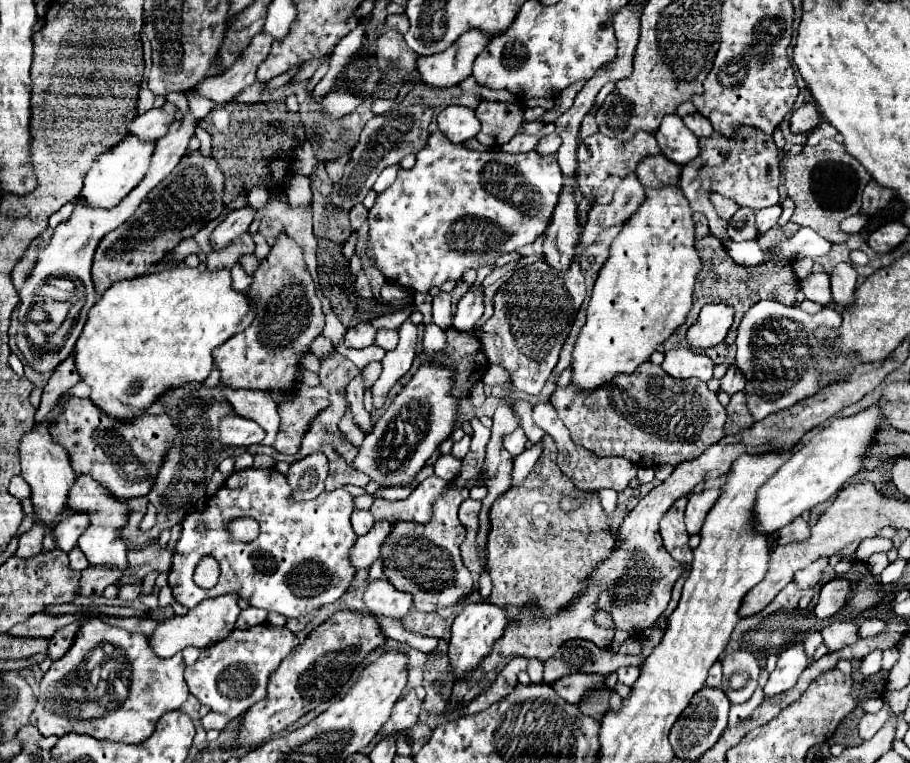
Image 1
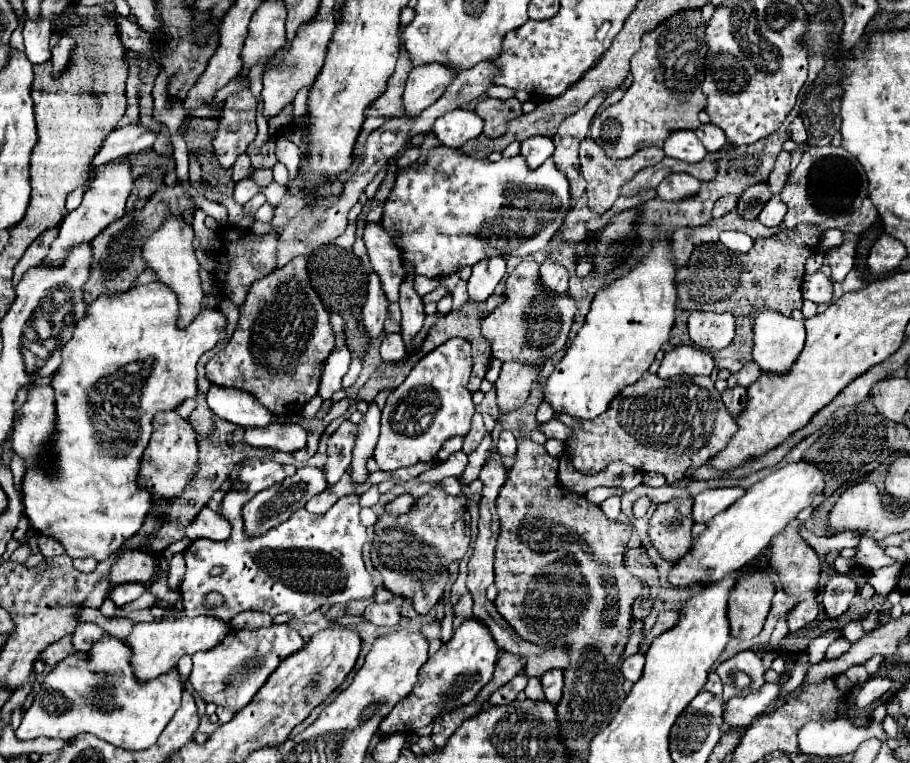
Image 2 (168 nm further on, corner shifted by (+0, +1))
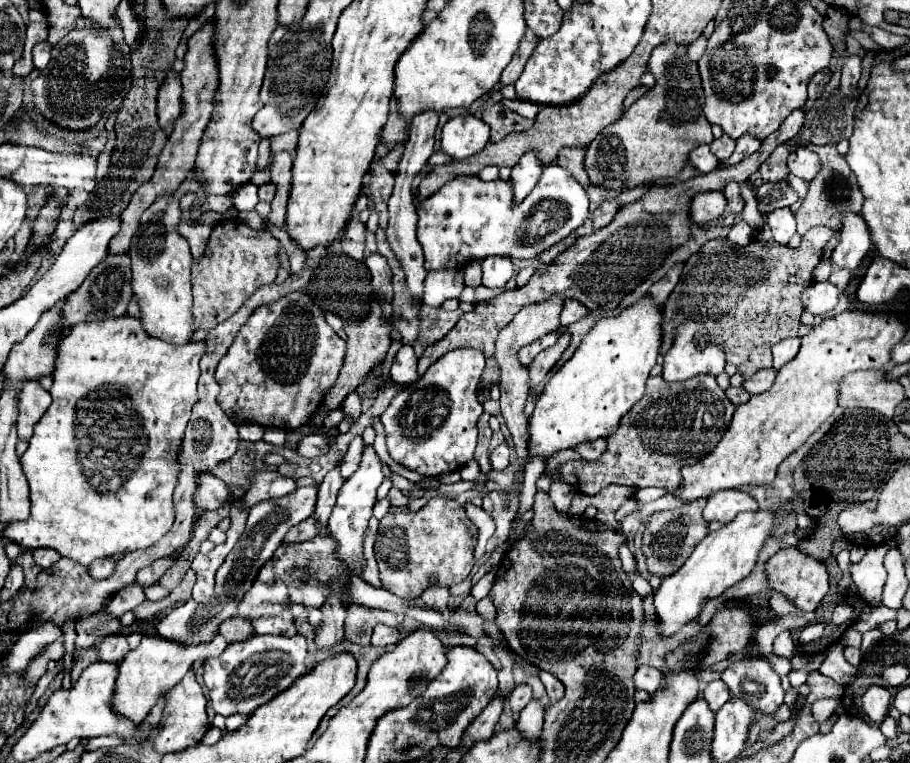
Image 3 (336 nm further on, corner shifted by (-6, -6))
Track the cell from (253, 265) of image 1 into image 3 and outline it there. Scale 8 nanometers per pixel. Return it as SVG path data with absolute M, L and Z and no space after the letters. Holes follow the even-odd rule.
M234 219L214 225L202 259L192 263L194 331L214 329L222 319L234 315L258 287L274 283L280 269L276 253L278 239L268 229L256 231Z

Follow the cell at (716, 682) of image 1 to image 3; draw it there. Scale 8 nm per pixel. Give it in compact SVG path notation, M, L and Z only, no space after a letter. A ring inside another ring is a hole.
M714 679L706 685L704 689L704 699L708 701L708 707L712 707L712 711L716 713L728 699L730 699L730 691L728 687L724 685L724 681L720 679Z

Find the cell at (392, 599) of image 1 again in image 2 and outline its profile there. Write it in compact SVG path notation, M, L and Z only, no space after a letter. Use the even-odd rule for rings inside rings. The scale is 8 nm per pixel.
M394 596L392 600L388 600L388 602L384 602L384 604L378 604L378 602L374 602L374 604L370 604L368 608L366 608L366 612L364 612L364 616L372 622L372 624L376 624L376 626L394 626L394 624L398 624L400 622L400 608L402 608L402 604L404 604L404 598L400 596Z

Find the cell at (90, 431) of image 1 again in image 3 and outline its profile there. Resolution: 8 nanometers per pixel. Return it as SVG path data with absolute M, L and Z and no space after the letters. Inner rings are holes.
M212 473L198 475L198 491L194 495L194 503L200 509L220 509L226 503L234 503L238 499L232 497L230 489Z

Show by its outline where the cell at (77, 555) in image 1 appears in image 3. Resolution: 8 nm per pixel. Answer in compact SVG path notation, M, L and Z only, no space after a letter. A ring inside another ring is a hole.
M96 559L96 563L90 565L90 575L94 579L106 579L106 577L110 577L114 573L114 569L116 569L116 561L112 561L112 559Z

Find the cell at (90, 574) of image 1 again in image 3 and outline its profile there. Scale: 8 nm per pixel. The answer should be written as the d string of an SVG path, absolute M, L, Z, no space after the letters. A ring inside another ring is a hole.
M164 557L164 559L158 559L154 561L152 565L144 567L138 571L136 575L136 583L142 585L142 587L150 587L150 585L156 585L160 581L160 577L172 567L174 563L174 557Z

